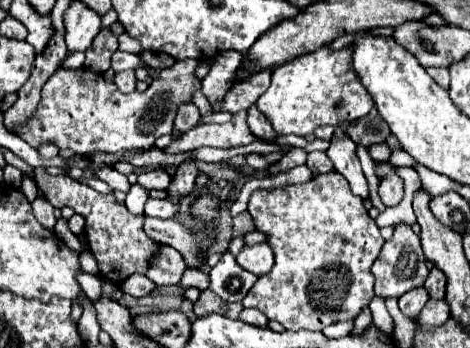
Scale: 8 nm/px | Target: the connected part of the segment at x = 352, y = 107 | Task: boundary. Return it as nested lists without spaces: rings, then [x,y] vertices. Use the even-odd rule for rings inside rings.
[[[321,47],[273,69],[271,87],[257,99],[257,107],[269,119],[277,135],[293,133],[305,137],[321,125],[339,125],[341,121],[361,119],[371,111],[373,99],[359,83],[349,59],[349,47],[343,47],[341,51]]]

